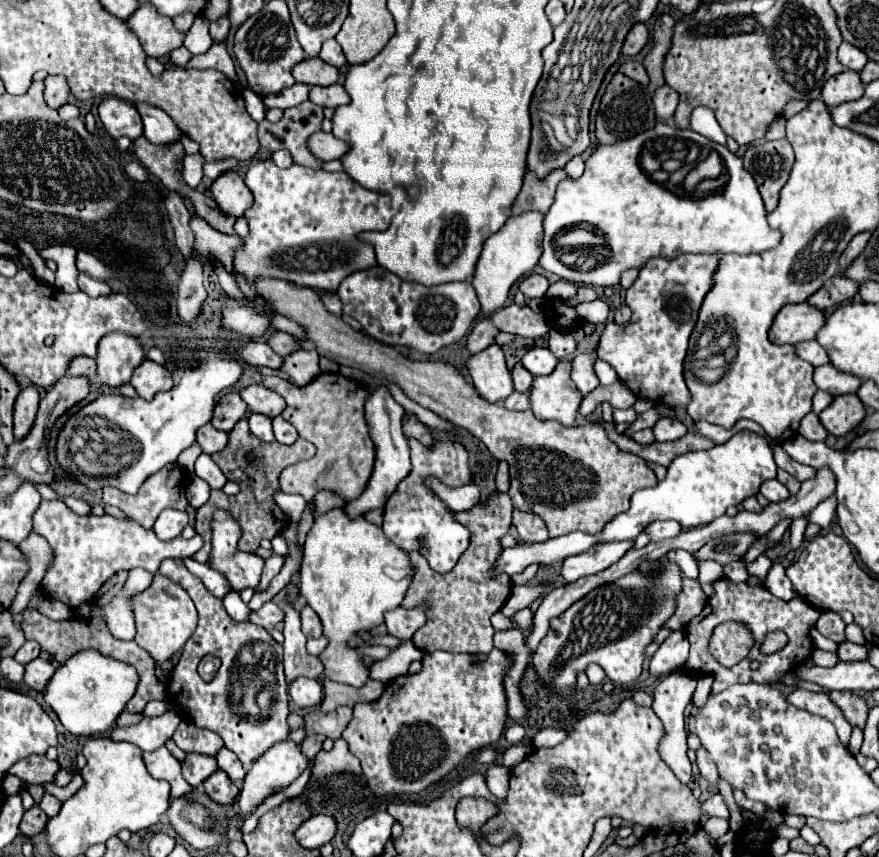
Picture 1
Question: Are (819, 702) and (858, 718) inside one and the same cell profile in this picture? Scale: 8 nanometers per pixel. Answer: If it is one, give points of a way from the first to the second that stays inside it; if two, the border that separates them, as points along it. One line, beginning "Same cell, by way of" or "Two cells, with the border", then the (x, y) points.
Two cells, with the border (827, 691), (831, 701), (841, 709), (845, 719), (852, 723), (852, 726)

